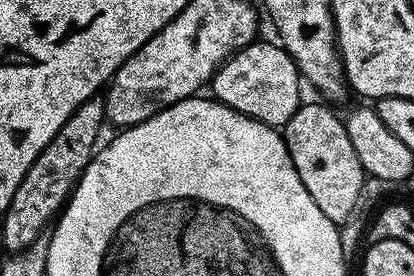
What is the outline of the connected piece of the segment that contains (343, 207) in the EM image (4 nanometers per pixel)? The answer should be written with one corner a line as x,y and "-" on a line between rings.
322,101
317,102
303,102
302,106
296,109
294,116
287,121
284,128
286,148
292,157
292,165
296,165
296,173
300,173
300,181
304,181
304,189
308,189
312,201
316,201
320,213
324,213
328,221
342,225
345,224
345,219
353,213
354,206
357,205
358,198
362,195
362,182
367,182
368,176
362,170
360,157
356,157
356,149
352,149
352,141
346,132
343,116
337,115
330,108
333,106

